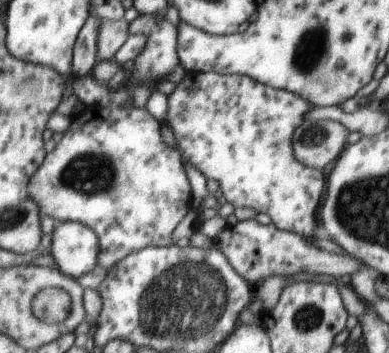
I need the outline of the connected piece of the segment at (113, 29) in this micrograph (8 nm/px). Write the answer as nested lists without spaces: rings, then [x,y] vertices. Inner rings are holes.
[[[126,19],[102,21],[100,37],[98,37],[98,59],[99,61],[112,61],[118,55],[121,47],[130,37],[130,23]]]

